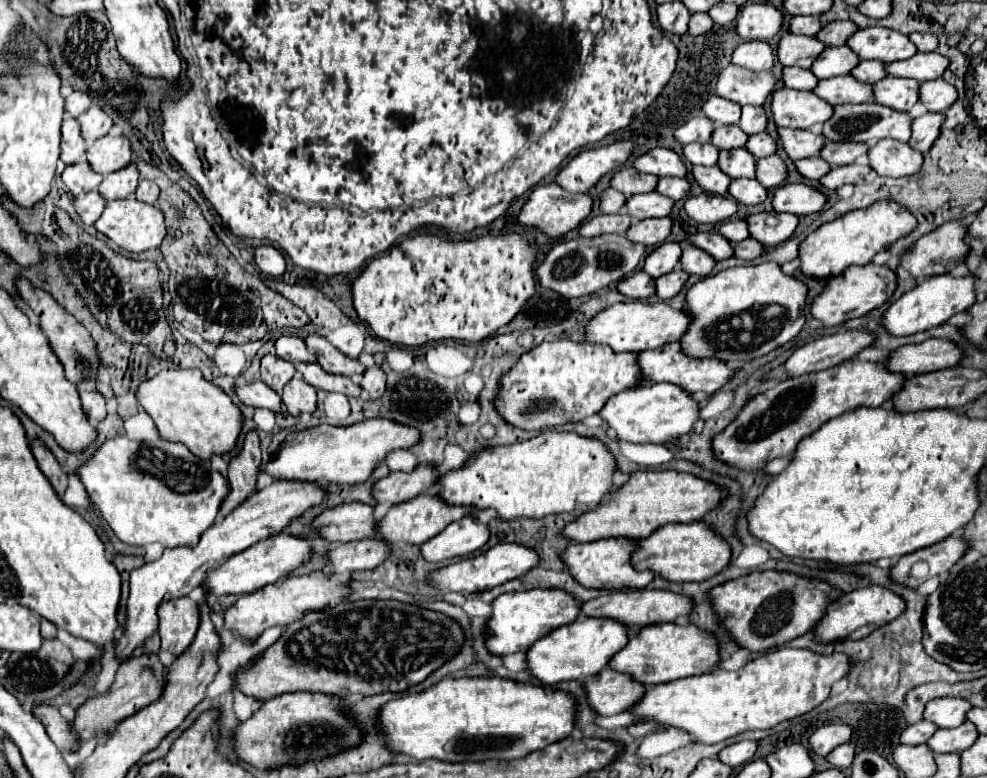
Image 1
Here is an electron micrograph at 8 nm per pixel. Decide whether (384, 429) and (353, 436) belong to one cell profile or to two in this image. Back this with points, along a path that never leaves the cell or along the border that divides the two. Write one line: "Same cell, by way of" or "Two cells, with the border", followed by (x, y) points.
Same cell, by way of (369, 430)

